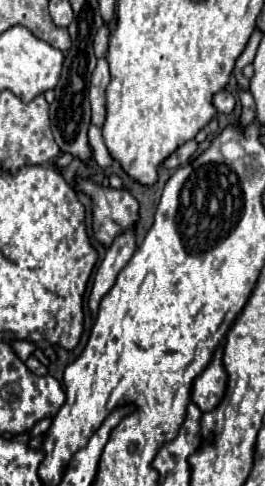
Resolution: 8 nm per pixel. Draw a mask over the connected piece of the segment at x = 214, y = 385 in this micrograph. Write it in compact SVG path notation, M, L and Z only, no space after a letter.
M215 353L213 361L207 365L207 369L193 379L191 401L203 413L211 411L223 399L225 383L227 383L227 375L225 375L225 369L221 363L221 353Z

